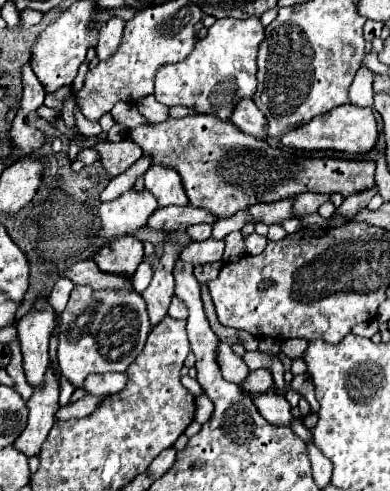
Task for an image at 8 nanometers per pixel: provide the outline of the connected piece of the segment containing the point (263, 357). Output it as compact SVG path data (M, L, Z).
M256 350L256 352L246 352L242 356L242 360L246 362L246 366L250 370L254 370L254 368L270 368L274 379L274 388L279 394L284 395L283 390L286 388L284 368L282 368L282 362L276 356L270 356L270 354L264 354L264 352Z

